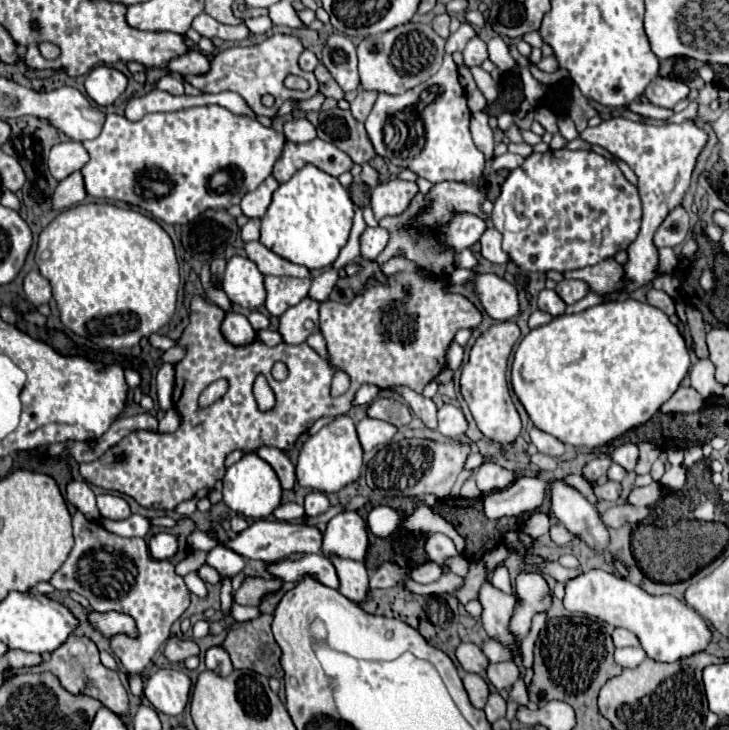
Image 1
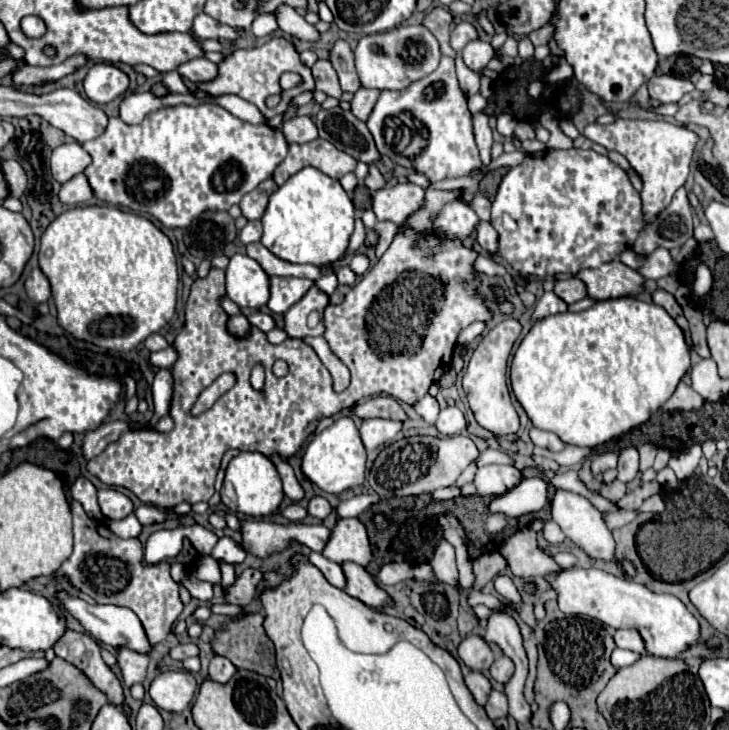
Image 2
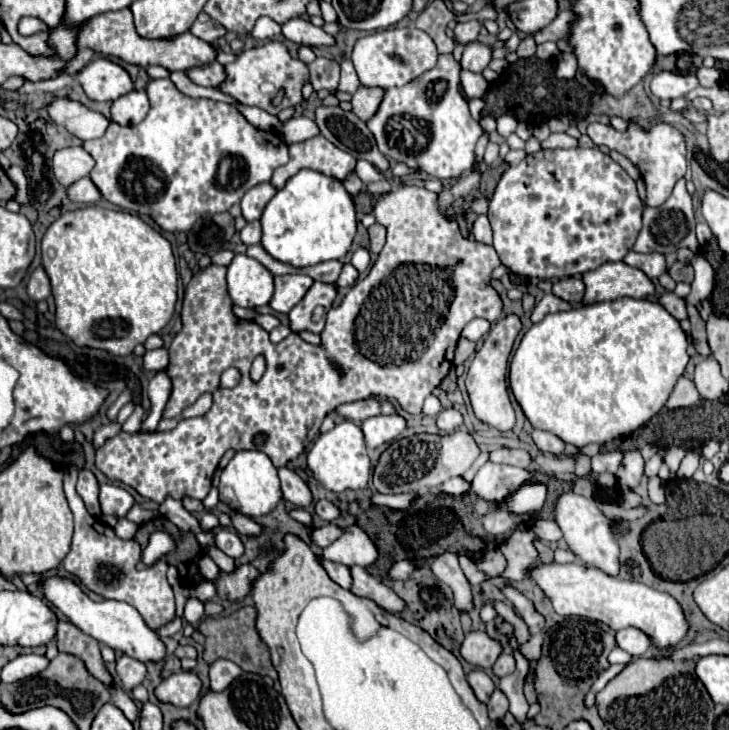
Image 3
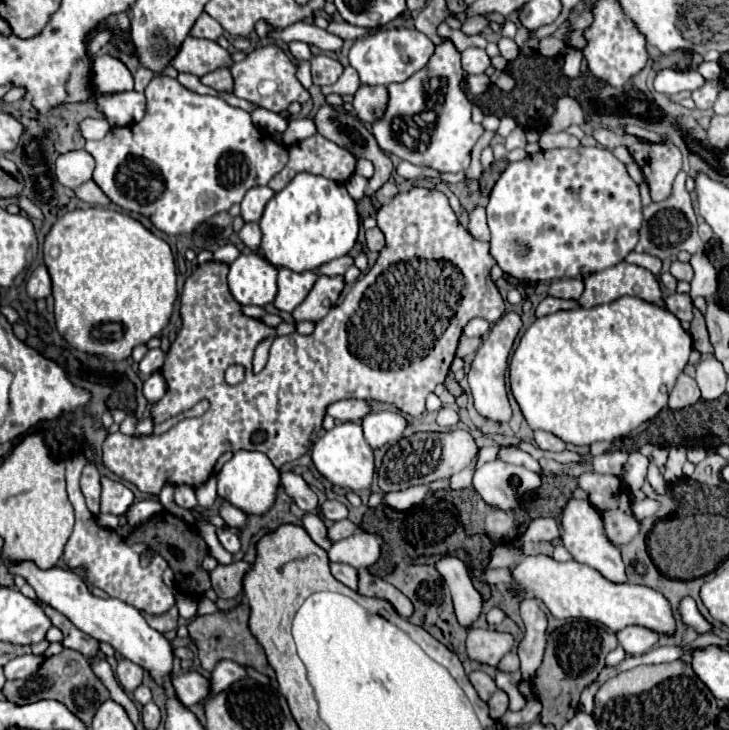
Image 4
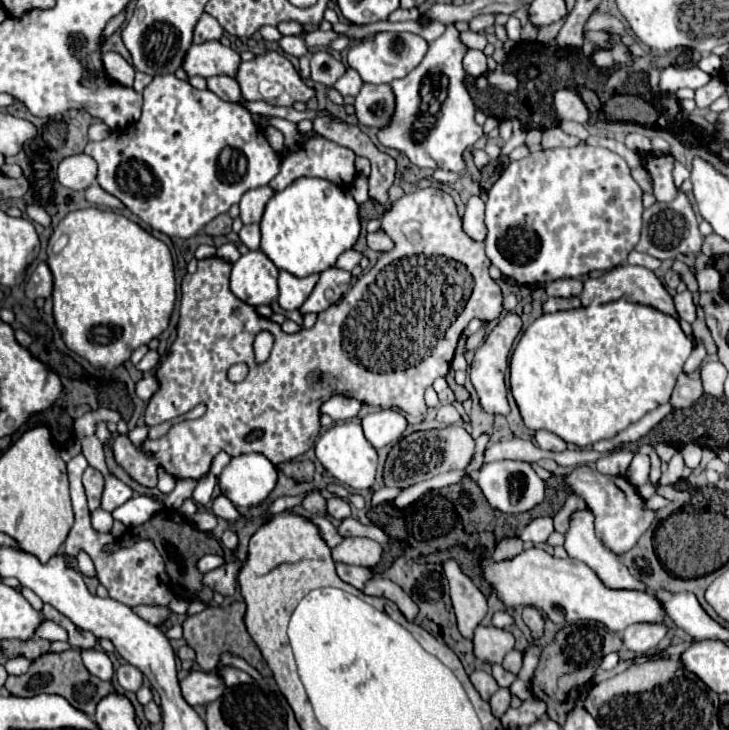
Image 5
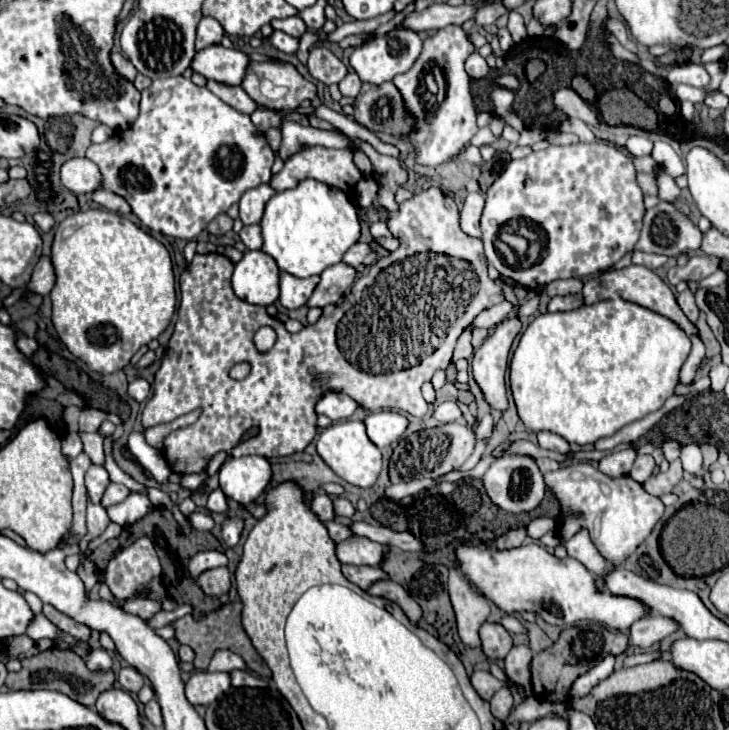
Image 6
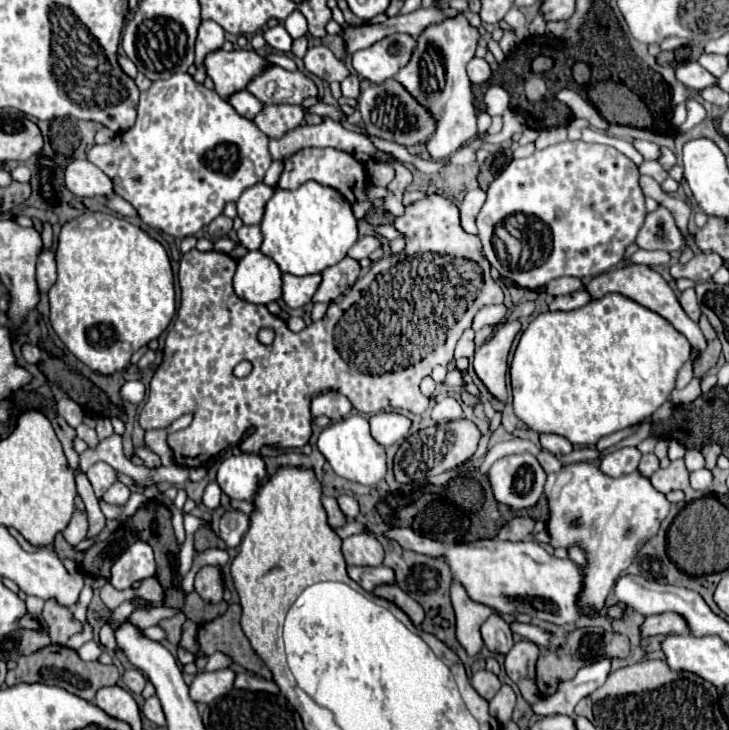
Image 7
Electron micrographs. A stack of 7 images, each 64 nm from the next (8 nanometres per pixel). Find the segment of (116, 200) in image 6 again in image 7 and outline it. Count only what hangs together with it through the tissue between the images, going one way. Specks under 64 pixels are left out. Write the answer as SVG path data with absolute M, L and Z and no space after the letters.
M112 194L112 196L108 196L108 198L106 198L106 206L108 206L110 210L114 210L114 212L122 214L122 216L138 216L136 208L134 208L132 204L128 204L124 198L116 196L116 194Z

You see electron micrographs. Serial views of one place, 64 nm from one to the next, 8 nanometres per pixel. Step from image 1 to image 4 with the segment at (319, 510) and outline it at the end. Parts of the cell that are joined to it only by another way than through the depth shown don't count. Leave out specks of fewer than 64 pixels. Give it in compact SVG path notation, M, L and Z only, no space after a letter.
M326 500L326 502L320 506L320 512L322 512L322 516L324 516L326 520L332 520L332 522L344 520L344 518L348 516L348 508L346 508L342 502L338 502L338 500Z

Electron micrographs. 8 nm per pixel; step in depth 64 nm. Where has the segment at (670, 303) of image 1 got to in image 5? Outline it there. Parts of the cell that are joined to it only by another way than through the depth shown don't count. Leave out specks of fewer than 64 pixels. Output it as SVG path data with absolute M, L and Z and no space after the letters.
M684 290L682 294L676 294L674 296L674 306L676 306L676 310L678 310L678 314L680 314L682 320L686 320L690 324L696 320L696 306L692 302L690 290Z

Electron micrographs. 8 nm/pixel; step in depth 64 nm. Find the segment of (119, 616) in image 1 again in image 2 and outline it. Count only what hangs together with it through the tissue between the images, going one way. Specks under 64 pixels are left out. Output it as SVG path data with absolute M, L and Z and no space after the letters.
M60 590L54 596L60 602L60 606L66 608L82 624L82 628L86 632L90 632L96 640L104 642L106 646L112 646L112 648L126 646L126 648L130 648L130 650L134 650L138 654L150 654L152 652L152 646L148 642L144 626L142 626L140 618L130 608L114 606L114 604L104 604L104 606L102 604L88 604L82 598L78 598L78 596L74 596L72 592L66 592L66 590Z

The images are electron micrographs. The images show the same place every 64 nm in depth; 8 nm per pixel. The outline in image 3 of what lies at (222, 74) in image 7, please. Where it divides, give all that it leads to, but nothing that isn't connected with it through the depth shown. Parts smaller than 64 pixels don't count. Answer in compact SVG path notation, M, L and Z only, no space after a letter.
M128 8L118 10L118 12L106 12L100 16L94 16L92 20L88 20L78 34L78 48L92 48L104 56L116 56L122 58L130 64L138 64L142 68L146 68L148 64L158 64L164 66L168 70L190 70L194 66L204 66L204 64L212 64L218 56L216 48L196 36L192 36L190 32L184 32L180 36L174 36L172 40L144 40L140 36L136 36L134 24L132 24L132 12Z

